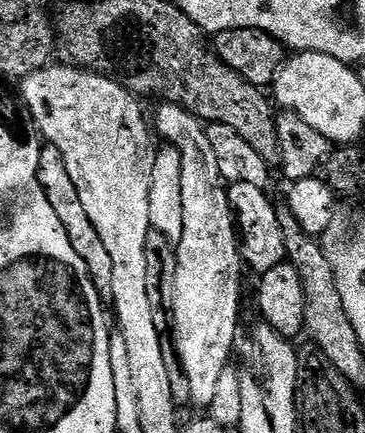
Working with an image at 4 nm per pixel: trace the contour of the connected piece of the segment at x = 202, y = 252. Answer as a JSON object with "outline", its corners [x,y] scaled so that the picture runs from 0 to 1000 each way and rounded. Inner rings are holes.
{"outline":[[[444,236],[441,249],[430,256],[430,293],[425,284],[425,303],[452,319],[455,333],[485,342],[496,353],[496,388],[501,390],[501,547],[479,564],[485,573],[485,619],[479,621],[479,695],[474,697],[474,751],[468,771],[474,771],[471,799],[479,804],[501,861],[512,871],[512,880],[523,887],[523,931],[526,938],[570,942],[578,917],[589,917],[589,896],[600,880],[600,868],[611,861],[611,852],[630,841],[627,818],[641,818],[644,794],[652,790],[655,771],[649,774],[649,734],[660,727],[660,626],[666,628],[666,600],[655,577],[655,545],[649,538],[649,517],[638,501],[638,485],[627,471],[627,443],[600,420],[597,406],[589,402],[589,386],[570,365],[551,367],[551,349],[540,342],[540,321],[545,330],[545,291],[542,277],[521,261],[504,256],[485,238]]]}

